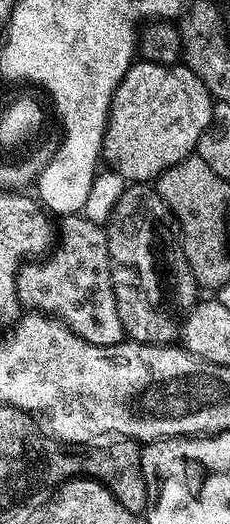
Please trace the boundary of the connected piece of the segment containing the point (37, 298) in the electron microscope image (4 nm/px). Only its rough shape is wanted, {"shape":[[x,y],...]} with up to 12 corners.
{"shape":[[65,215],[53,254],[19,270],[18,301],[88,344],[120,344],[109,240]]}

